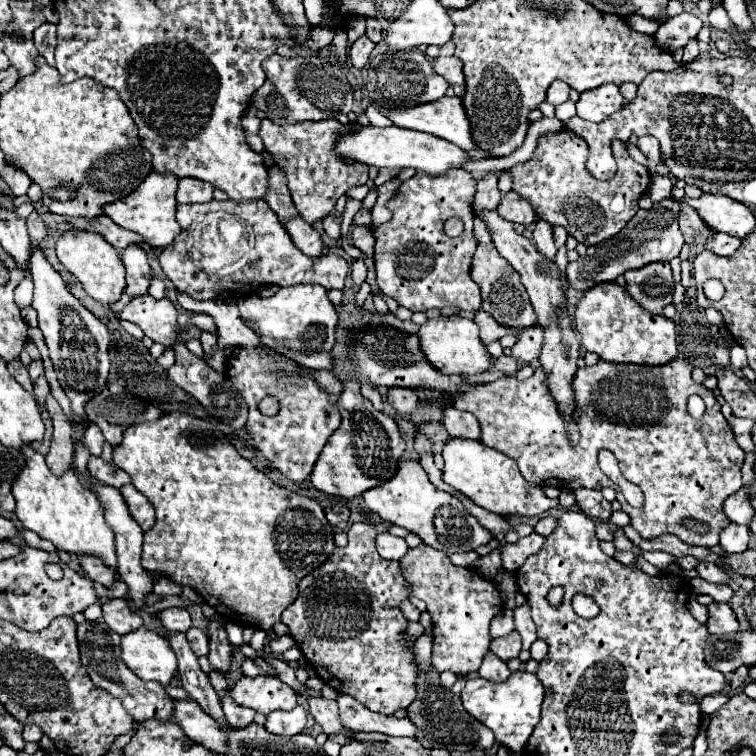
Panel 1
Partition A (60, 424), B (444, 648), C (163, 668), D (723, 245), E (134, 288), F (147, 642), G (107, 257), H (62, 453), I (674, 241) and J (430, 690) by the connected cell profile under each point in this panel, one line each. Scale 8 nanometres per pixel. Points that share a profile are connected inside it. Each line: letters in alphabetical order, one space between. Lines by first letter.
A H
B
C F
D
E
G
I
J

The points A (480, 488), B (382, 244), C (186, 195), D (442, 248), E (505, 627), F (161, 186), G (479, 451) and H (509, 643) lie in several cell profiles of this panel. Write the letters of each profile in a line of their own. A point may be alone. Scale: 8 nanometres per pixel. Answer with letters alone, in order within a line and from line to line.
A G
B D
C
E
F
H

